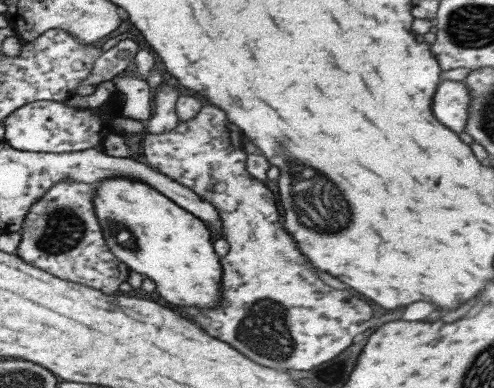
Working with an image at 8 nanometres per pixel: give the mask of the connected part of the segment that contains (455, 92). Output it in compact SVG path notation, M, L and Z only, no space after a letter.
M444 80L433 94L433 116L453 132L462 132L467 122L469 89L463 81Z

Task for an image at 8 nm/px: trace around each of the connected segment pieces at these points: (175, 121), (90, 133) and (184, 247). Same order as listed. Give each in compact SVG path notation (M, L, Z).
M166 82L153 89L152 101L155 107L153 115L146 122L148 132L163 134L179 127L181 121L177 104L179 97L179 90Z
M39 100L9 115L3 127L5 140L12 148L29 152L75 152L96 149L103 142L103 120L89 109L77 109L61 101Z
M127 176L99 182L95 203L111 251L129 269L154 280L156 291L167 302L189 308L217 308L223 303L226 270L204 220L169 200L151 184L129 180Z

